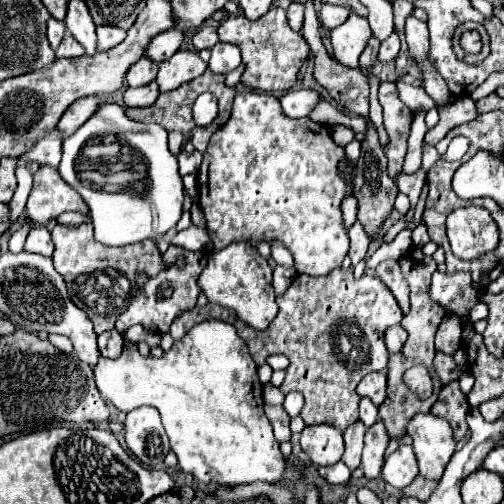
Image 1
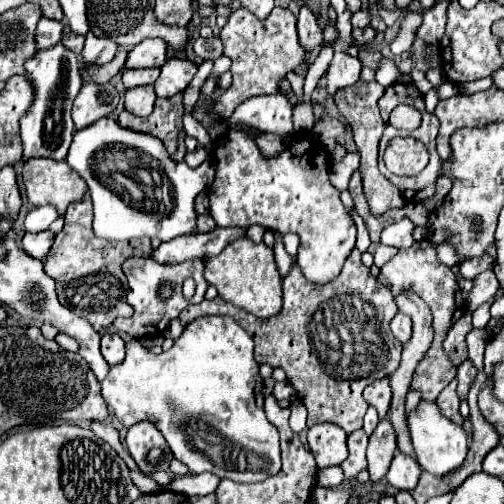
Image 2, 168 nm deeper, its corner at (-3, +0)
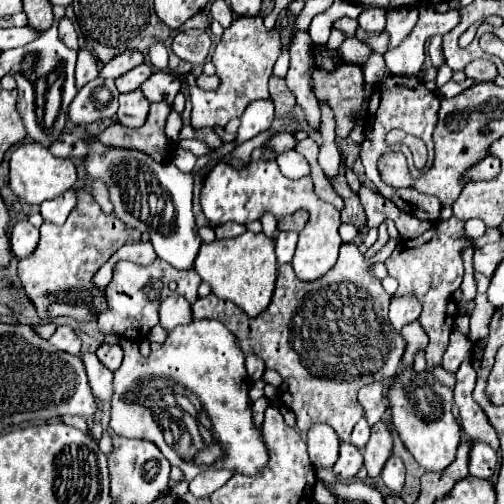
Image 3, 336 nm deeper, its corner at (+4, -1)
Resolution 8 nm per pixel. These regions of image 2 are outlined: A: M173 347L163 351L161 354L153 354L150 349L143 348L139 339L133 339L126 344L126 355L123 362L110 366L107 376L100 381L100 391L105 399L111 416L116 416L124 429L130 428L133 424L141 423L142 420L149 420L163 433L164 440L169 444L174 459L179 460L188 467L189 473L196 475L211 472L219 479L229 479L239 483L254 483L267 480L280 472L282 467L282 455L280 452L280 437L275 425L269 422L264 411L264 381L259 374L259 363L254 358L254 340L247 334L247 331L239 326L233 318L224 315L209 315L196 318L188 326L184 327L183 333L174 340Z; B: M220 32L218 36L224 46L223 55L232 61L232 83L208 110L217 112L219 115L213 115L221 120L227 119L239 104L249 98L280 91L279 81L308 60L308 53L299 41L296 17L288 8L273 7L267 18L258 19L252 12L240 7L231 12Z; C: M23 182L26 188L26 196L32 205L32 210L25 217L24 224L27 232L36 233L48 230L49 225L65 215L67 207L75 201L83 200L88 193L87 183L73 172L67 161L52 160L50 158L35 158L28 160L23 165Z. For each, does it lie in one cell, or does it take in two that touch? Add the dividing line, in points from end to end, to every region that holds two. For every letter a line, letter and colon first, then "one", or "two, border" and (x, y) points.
A: one
B: one
C: two, border (32, 207), (48, 204), (60, 214)

